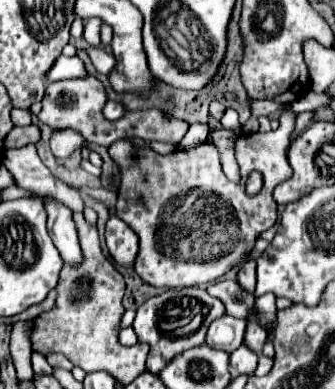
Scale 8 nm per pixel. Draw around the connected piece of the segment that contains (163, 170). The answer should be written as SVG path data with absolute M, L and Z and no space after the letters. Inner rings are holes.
M285 107L285 109L283 109L283 115L279 117L279 127L277 127L275 131L269 131L269 133L243 133L243 135L239 137L239 141L237 141L237 145L235 145L235 153L237 153L237 159L239 159L239 173L241 173L239 183L229 181L229 179L225 177L225 173L221 171L221 157L219 157L219 151L217 151L217 147L215 147L213 143L201 143L201 145L197 145L197 147L191 149L191 151L175 151L175 153L169 153L169 155L159 155L159 153L155 153L155 151L151 151L151 149L147 149L147 147L137 149L137 147L133 147L127 139L121 139L121 141L113 143L113 145L109 147L109 153L111 153L111 157L115 159L115 163L119 165L119 169L121 169L121 191L119 191L119 199L117 199L117 217L123 219L123 221L139 235L139 255L137 255L137 261L135 261L135 267L133 267L133 269L137 271L137 275L139 275L145 283L149 283L149 285L153 285L153 287L191 287L191 285L213 283L213 281L217 281L219 277L223 277L227 271L231 271L233 267L237 267L237 265L241 263L241 259L243 259L247 253L253 251L257 237L259 237L263 231L271 229L271 227L277 223L277 203L273 201L273 189L275 189L279 183L287 181L287 179L293 175L291 165L289 165L289 161L287 161L289 135L291 135L293 127L295 127L295 113L289 111L289 107ZM253 169L257 169L257 171L263 173L263 189L261 189L255 197L249 197L249 195L245 193L245 181L247 181L247 175L249 175Z

